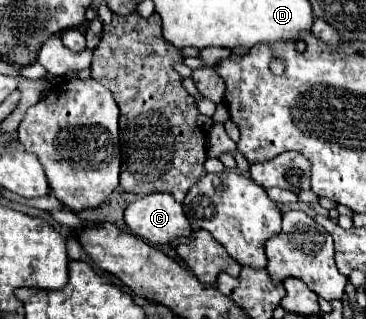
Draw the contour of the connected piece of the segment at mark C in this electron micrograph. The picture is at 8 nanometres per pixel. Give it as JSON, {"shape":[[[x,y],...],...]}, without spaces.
{"shape":[[[170,194],[142,196],[128,204],[124,220],[134,236],[150,244],[168,244],[174,238],[188,238],[192,232],[182,204]]]}

